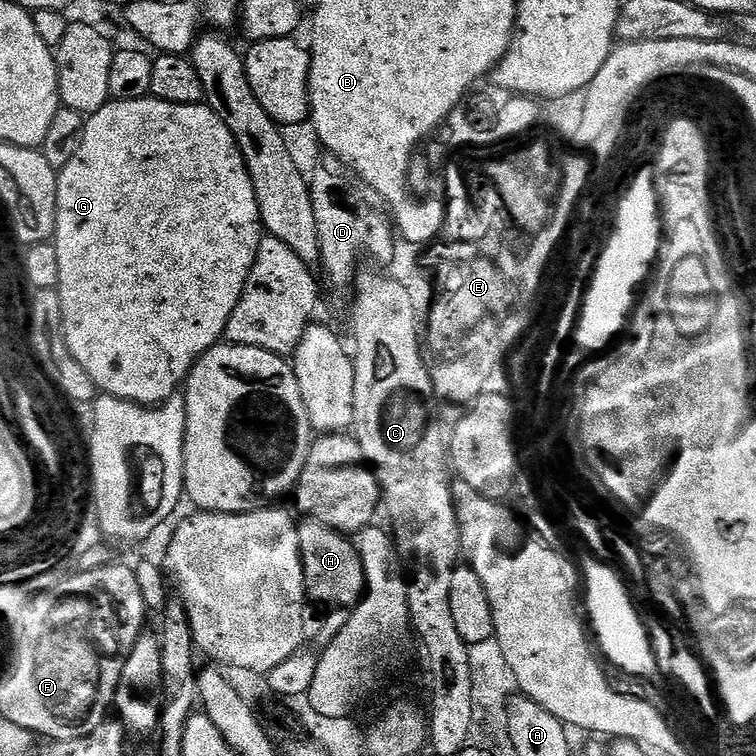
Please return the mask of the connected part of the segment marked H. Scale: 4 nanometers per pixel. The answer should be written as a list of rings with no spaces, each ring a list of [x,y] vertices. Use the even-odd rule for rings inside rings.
[[[303,521],[299,526],[299,548],[304,562],[304,584],[307,599],[318,606],[320,624],[314,636],[325,645],[337,636],[349,621],[364,594],[365,570],[355,543],[343,533],[316,521]]]

